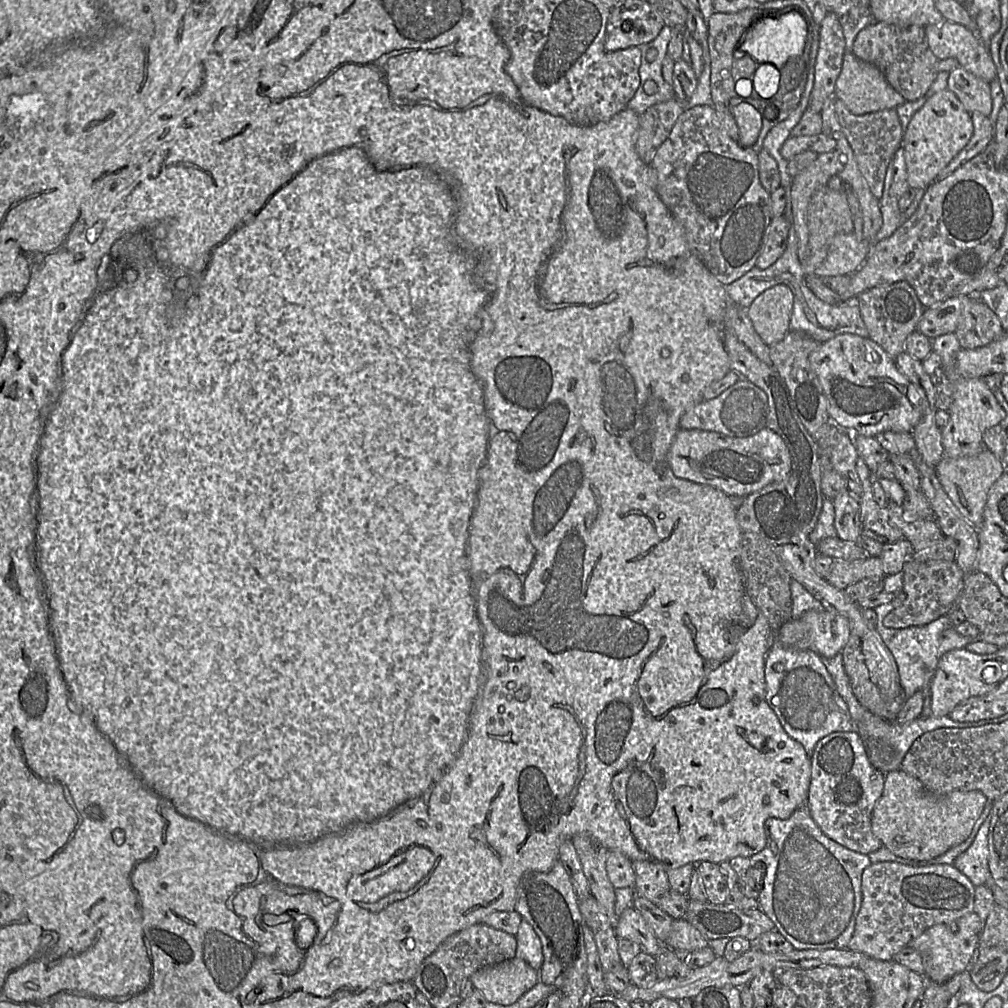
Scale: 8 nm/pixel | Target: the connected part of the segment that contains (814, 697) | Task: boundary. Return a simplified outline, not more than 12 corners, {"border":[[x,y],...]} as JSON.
{"border":[[774,638],[766,700],[810,755],[853,731],[848,705],[812,651]]}

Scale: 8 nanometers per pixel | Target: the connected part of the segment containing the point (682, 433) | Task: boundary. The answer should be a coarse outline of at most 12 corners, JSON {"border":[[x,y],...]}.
{"border":[[767,428],[745,438],[680,429],[677,478],[744,498],[792,469]]}

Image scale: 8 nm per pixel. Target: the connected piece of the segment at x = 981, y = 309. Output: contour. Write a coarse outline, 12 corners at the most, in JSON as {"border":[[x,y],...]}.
{"border":[[970,296],[954,334],[962,349],[1004,333],[997,315]]}

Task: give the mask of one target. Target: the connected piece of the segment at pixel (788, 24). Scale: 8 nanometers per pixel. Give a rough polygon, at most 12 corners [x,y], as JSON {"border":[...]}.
{"border":[[797,12],[753,22],[738,50],[782,65],[808,37]]}

